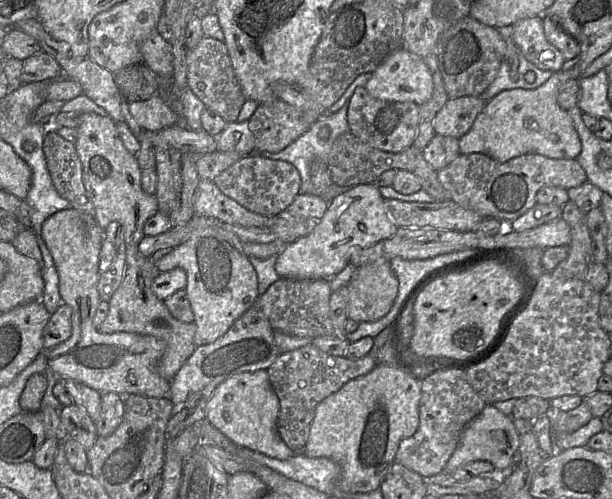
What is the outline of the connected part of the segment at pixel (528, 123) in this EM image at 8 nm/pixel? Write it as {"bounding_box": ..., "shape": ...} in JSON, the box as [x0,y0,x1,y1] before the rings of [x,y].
{"bounding_box":[459,62,583,163],"shape":[[[578,62],[576,65],[574,65],[569,70],[561,69],[560,71],[553,73],[553,75],[545,83],[543,83],[541,86],[539,86],[536,89],[533,89],[533,90],[511,89],[511,90],[502,91],[497,96],[495,96],[493,99],[486,102],[485,107],[476,117],[470,130],[465,135],[463,135],[461,138],[459,138],[460,153],[461,154],[483,153],[495,159],[496,161],[502,162],[502,163],[514,157],[518,157],[518,156],[530,154],[530,153],[543,155],[545,157],[552,158],[552,159],[577,159],[581,151],[581,141],[579,139],[579,136],[577,134],[577,131],[574,127],[573,121],[569,113],[558,105],[557,95],[562,85],[564,85],[570,80],[578,81],[582,73],[583,71],[580,72],[579,70],[579,62]]]}

